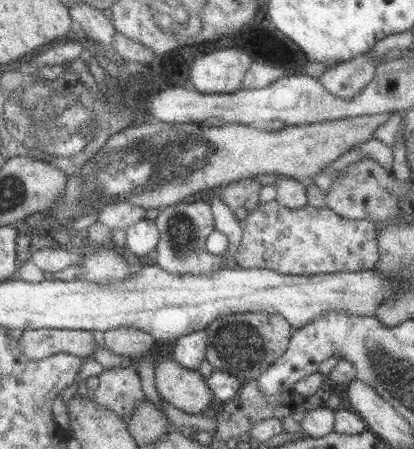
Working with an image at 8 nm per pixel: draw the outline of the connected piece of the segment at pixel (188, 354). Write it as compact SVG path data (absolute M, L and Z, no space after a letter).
M205 329L195 330L174 340L172 358L181 368L197 371L205 360L207 334Z

